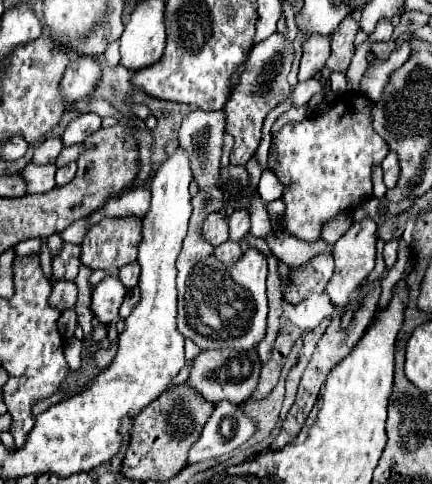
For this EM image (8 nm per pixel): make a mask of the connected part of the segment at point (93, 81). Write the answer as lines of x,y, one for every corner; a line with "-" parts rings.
75,56
61,80
63,104
69,106
75,100
87,100
97,86
101,76
101,66
89,56

